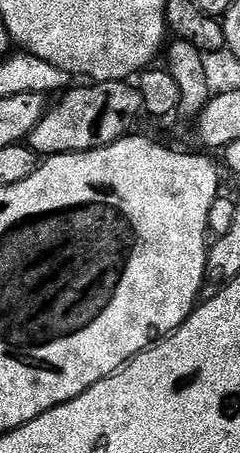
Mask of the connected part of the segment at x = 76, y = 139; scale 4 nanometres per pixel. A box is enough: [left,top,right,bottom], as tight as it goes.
[29,79,144,155]

